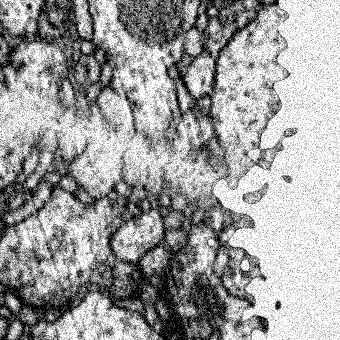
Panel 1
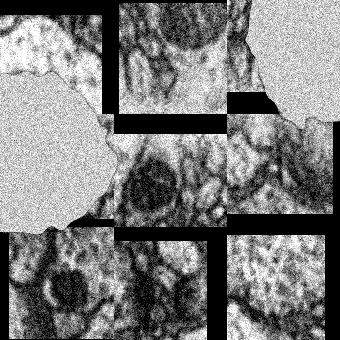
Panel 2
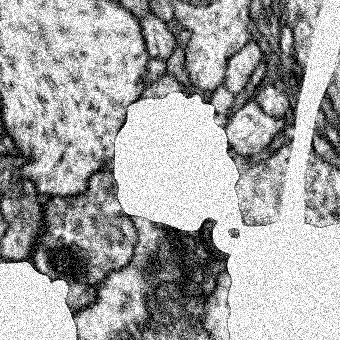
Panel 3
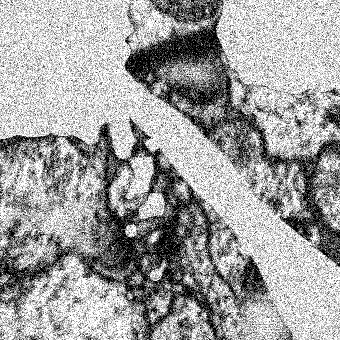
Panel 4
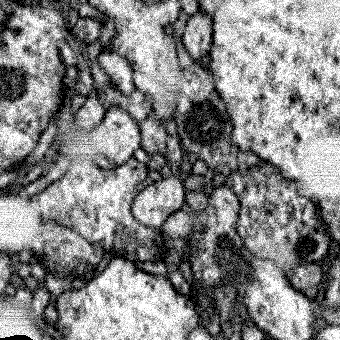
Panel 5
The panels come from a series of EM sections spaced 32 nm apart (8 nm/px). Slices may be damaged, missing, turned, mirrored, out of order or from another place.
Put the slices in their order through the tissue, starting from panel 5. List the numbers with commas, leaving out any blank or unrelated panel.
5, 1, 3, 2, 4

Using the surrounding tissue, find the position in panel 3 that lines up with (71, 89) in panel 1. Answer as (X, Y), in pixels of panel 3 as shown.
(282, 37)

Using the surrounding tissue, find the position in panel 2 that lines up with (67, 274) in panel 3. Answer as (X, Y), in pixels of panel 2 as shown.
(67, 301)

